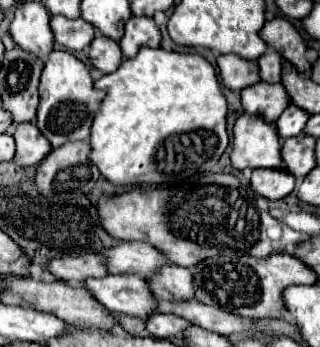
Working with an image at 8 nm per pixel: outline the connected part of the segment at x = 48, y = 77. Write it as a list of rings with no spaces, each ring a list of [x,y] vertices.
[[[52,51],[40,79],[40,107],[38,107],[38,129],[52,143],[60,147],[68,141],[88,141],[94,115],[98,113],[106,93],[94,87],[90,67],[74,57],[70,51]]]

